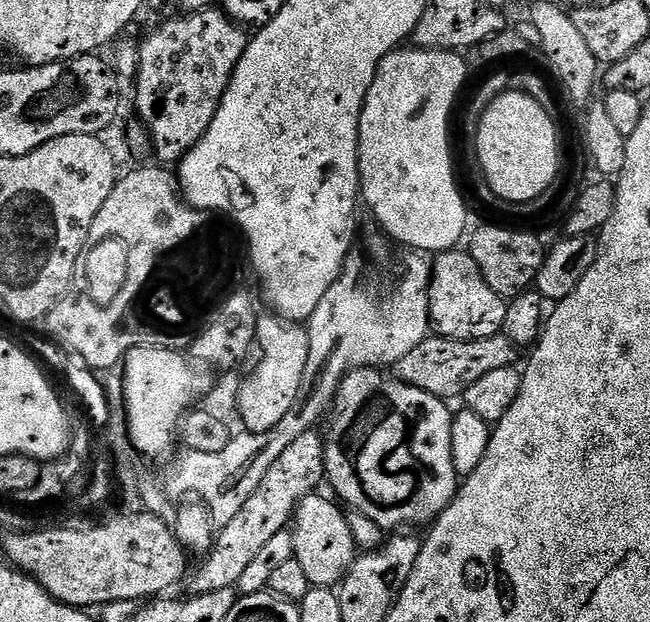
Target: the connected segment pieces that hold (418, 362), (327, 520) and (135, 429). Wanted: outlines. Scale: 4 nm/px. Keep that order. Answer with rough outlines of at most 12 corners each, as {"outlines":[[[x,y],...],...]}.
{"outlines":[[[503,334],[473,340],[429,335],[394,365],[395,379],[441,398],[518,349]],[[326,497],[296,506],[292,555],[332,588],[358,555],[349,517]],[[130,350],[122,407],[131,447],[171,450],[210,388],[184,358]]]}

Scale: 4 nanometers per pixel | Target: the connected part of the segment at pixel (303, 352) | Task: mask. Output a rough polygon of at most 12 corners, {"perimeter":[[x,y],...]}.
{"perimeter":[[257,315],[236,392],[245,432],[272,430],[302,394],[308,329]]}

